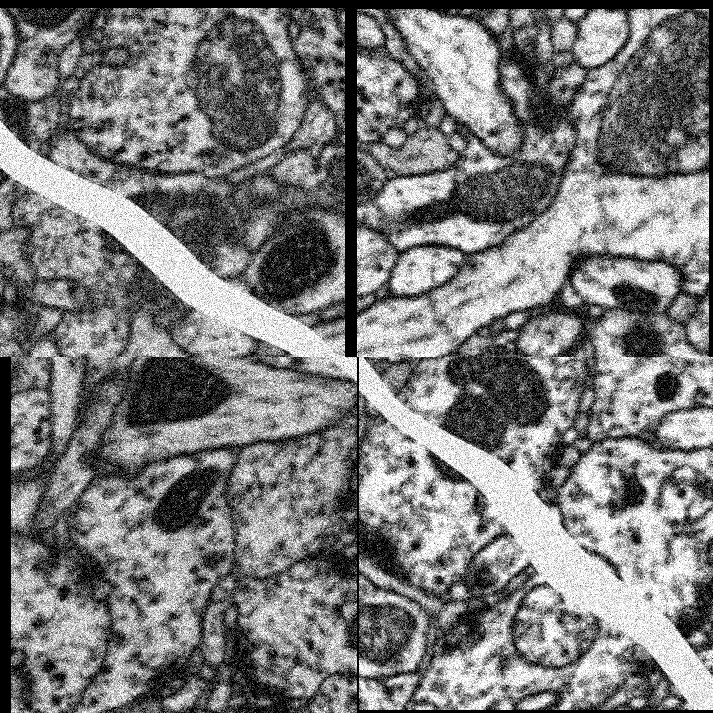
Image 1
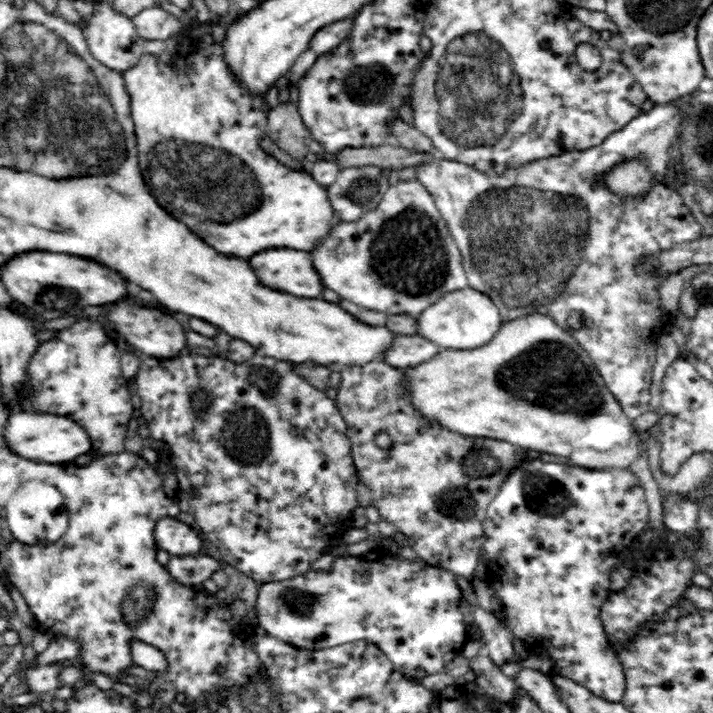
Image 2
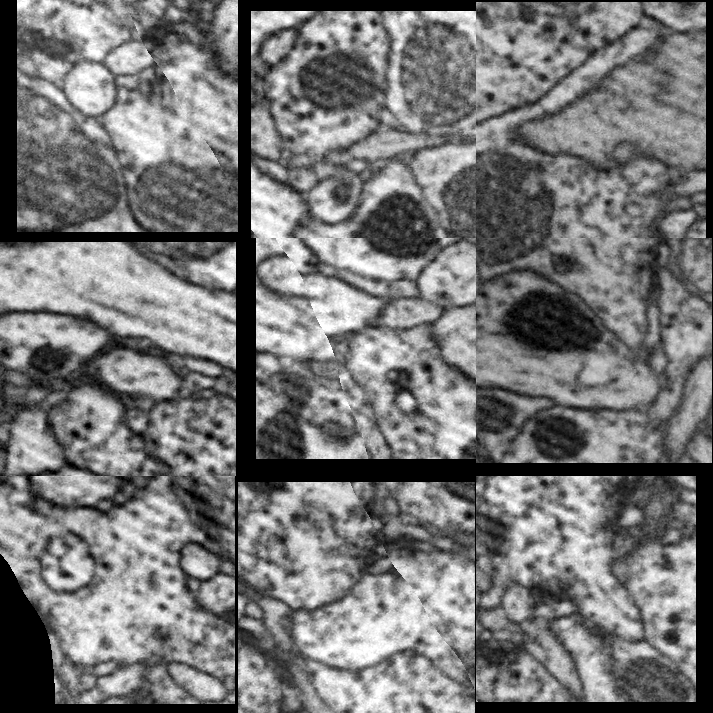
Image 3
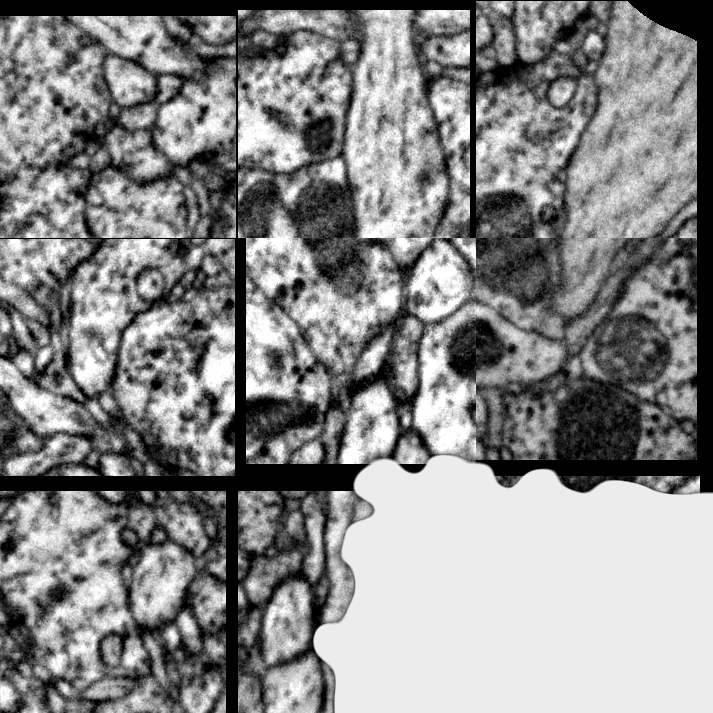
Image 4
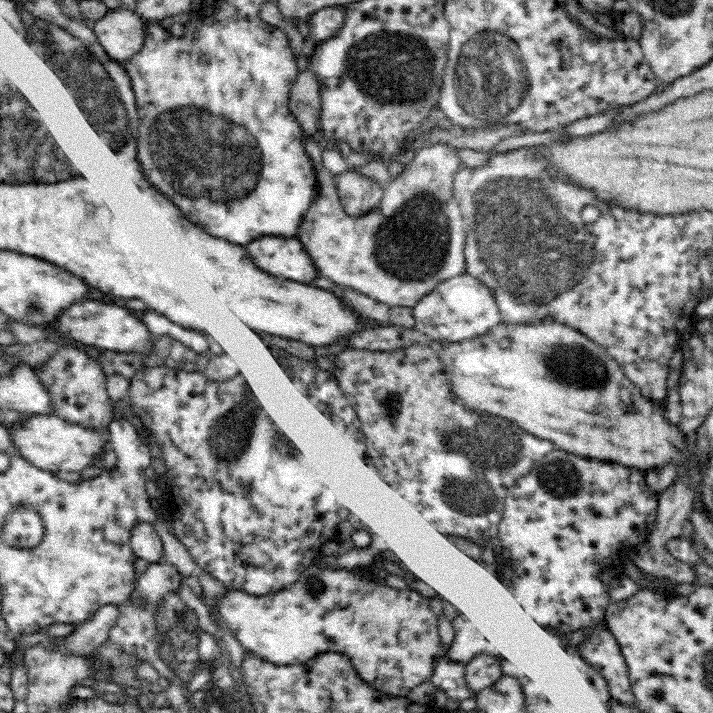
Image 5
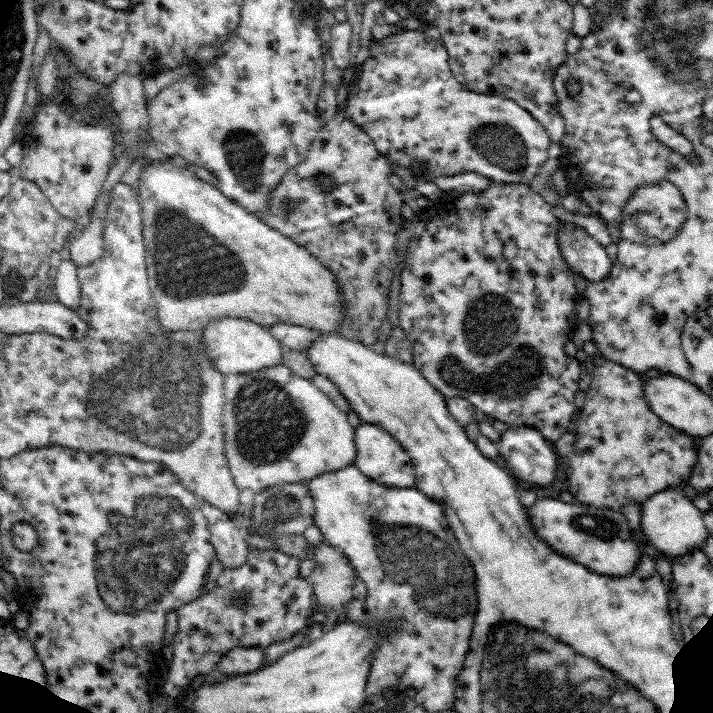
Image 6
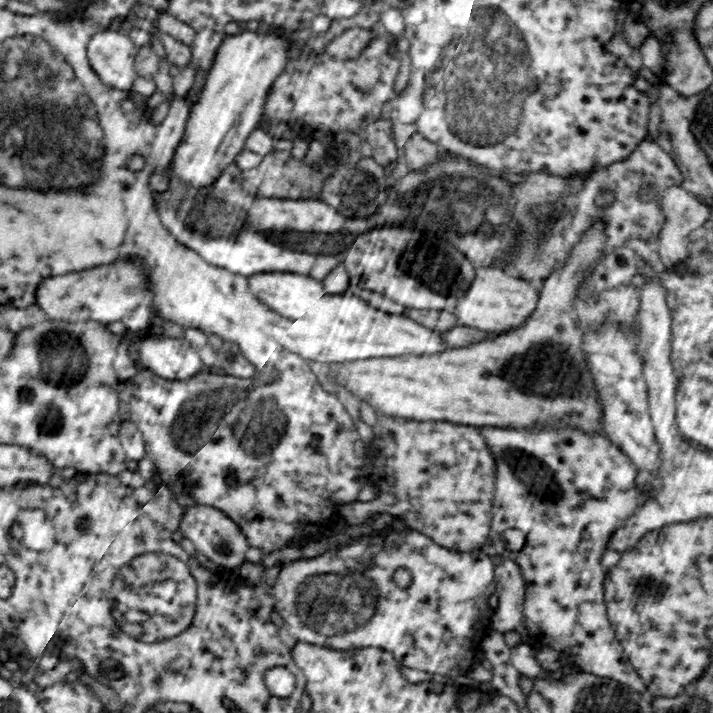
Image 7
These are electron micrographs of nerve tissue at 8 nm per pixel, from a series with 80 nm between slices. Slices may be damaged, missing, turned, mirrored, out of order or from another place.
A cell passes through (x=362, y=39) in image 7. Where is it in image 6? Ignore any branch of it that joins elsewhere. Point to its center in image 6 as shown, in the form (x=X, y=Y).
(x=238, y=660)

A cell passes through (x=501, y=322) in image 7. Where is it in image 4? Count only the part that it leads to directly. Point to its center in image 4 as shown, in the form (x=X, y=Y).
(x=441, y=281)

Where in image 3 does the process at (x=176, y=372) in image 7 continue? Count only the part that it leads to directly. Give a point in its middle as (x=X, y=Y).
(x=126, y=371)

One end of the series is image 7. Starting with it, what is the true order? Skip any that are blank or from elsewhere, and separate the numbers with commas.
7, 1, 6, 2, 3, 5, 4

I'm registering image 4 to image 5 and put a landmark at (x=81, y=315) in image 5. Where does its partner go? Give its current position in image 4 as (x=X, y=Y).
(x=289, y=632)

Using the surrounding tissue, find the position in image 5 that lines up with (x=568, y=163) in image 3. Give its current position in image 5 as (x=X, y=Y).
(x=621, y=196)

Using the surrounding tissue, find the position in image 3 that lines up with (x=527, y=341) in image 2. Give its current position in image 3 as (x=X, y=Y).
(x=515, y=292)

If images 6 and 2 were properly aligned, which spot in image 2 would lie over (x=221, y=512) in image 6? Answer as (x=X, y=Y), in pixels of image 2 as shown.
(x=419, y=160)

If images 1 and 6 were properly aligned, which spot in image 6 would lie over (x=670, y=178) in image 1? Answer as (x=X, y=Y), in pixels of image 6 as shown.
(x=571, y=642)

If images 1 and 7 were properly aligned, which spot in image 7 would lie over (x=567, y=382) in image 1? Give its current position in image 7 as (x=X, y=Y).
(x=147, y=411)

